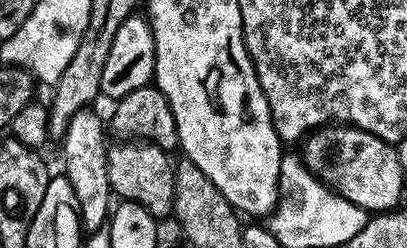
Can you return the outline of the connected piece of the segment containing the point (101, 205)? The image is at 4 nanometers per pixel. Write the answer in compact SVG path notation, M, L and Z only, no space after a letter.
M86 107L71 115L71 123L67 123L65 136L60 138L61 153L65 156L63 176L71 183L77 200L77 212L81 215L81 228L85 231L97 231L108 222L111 212L111 200L114 191L107 179L107 155L109 145L105 141L107 125L101 122L96 108Z

